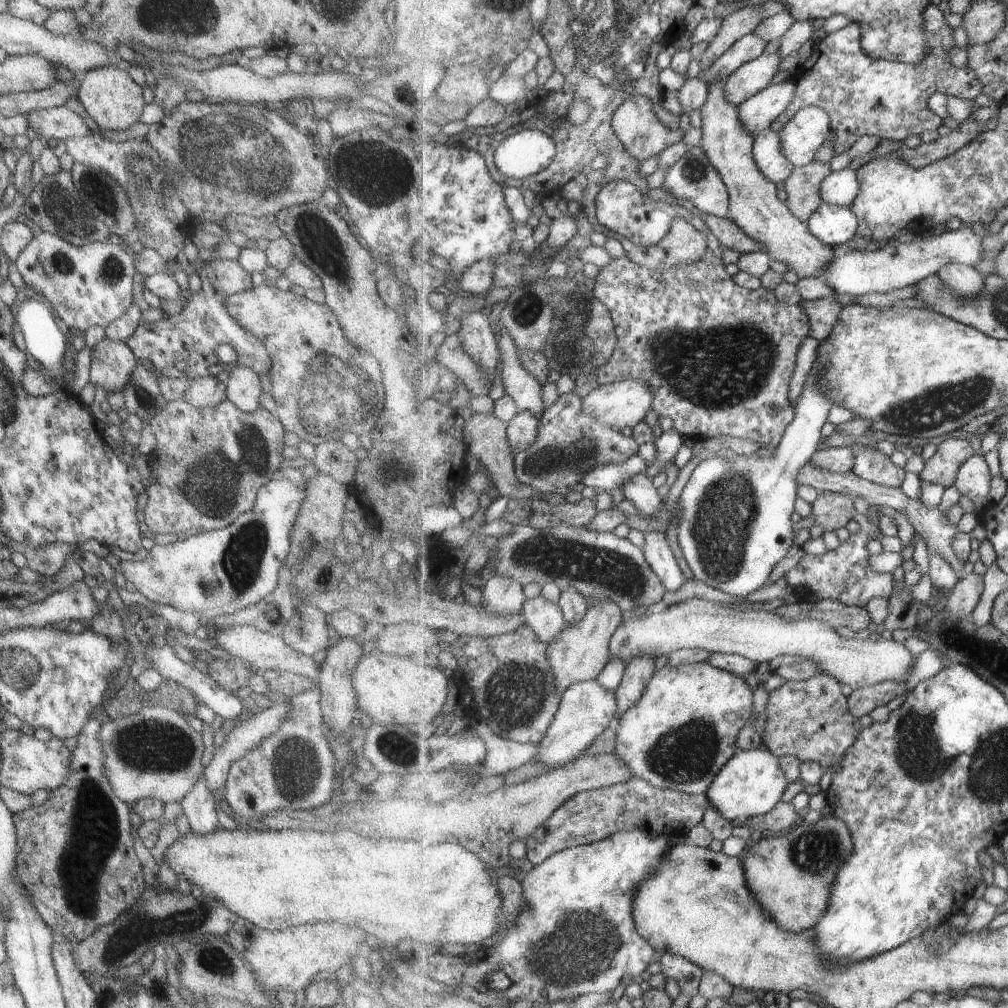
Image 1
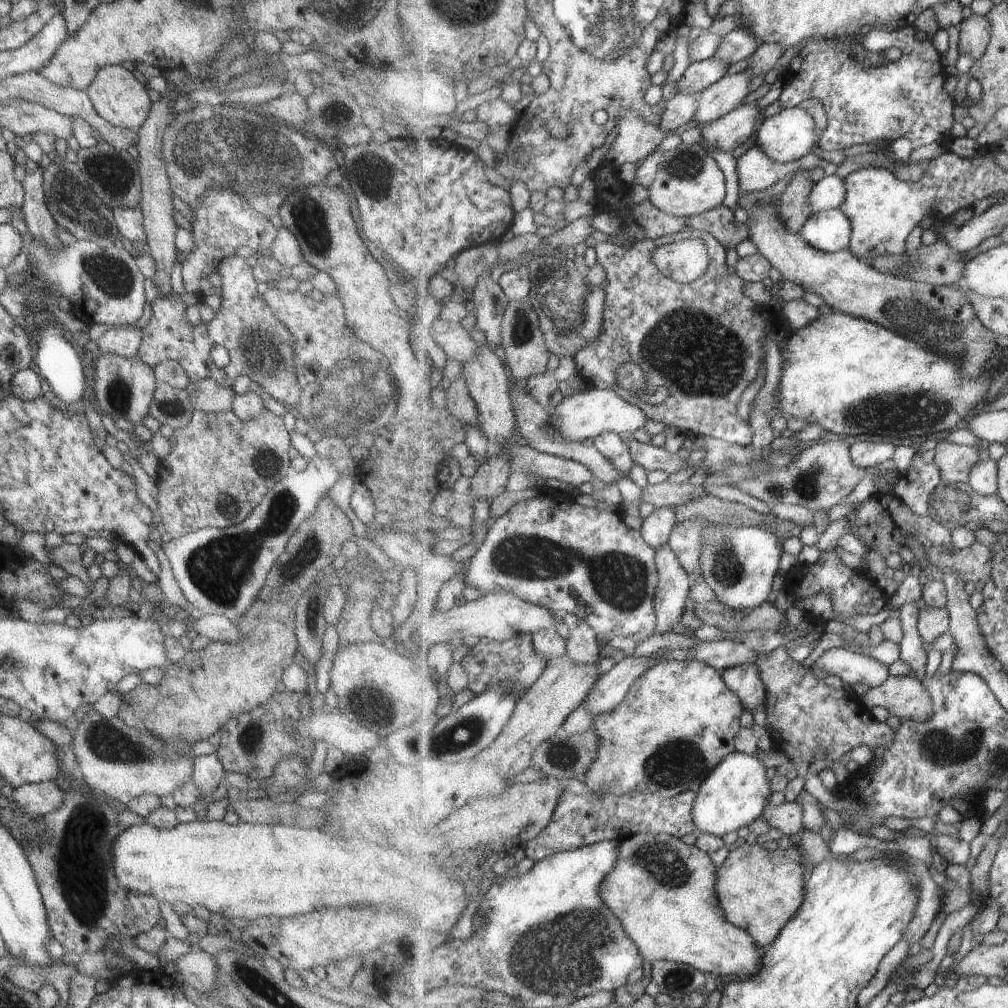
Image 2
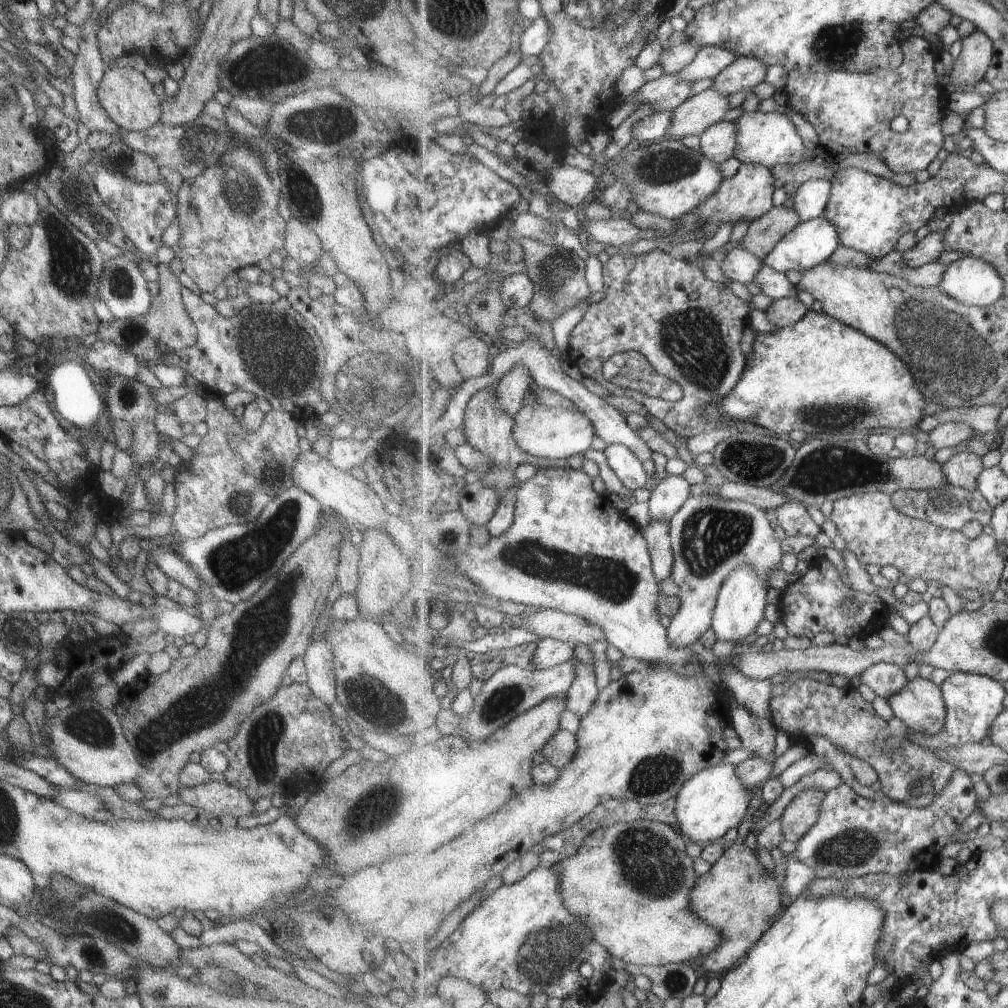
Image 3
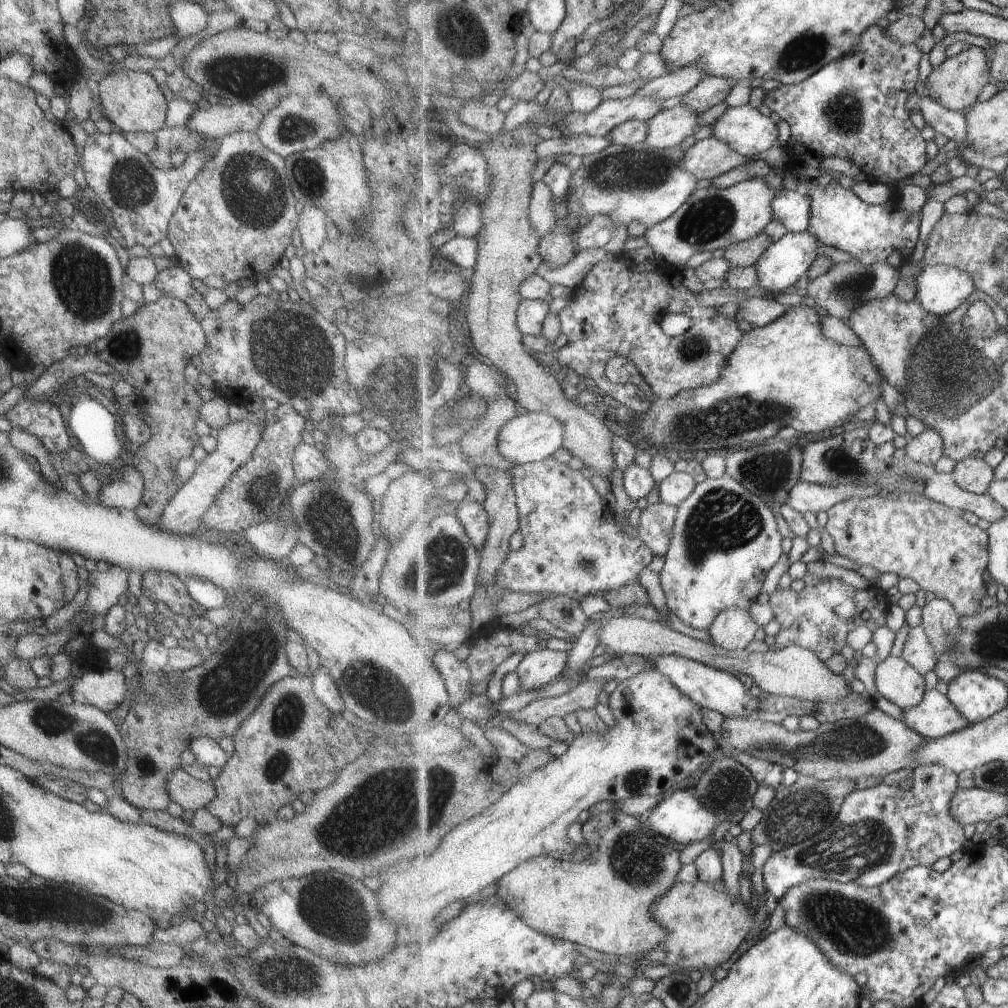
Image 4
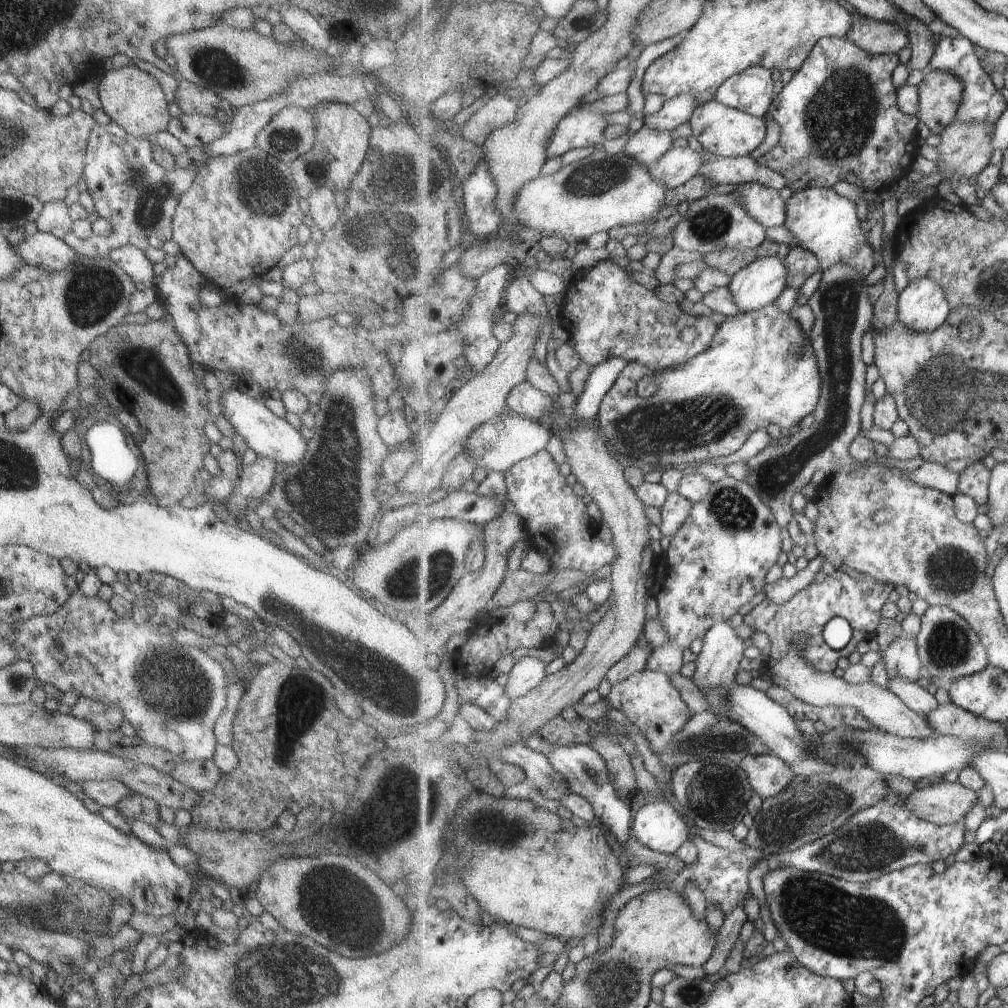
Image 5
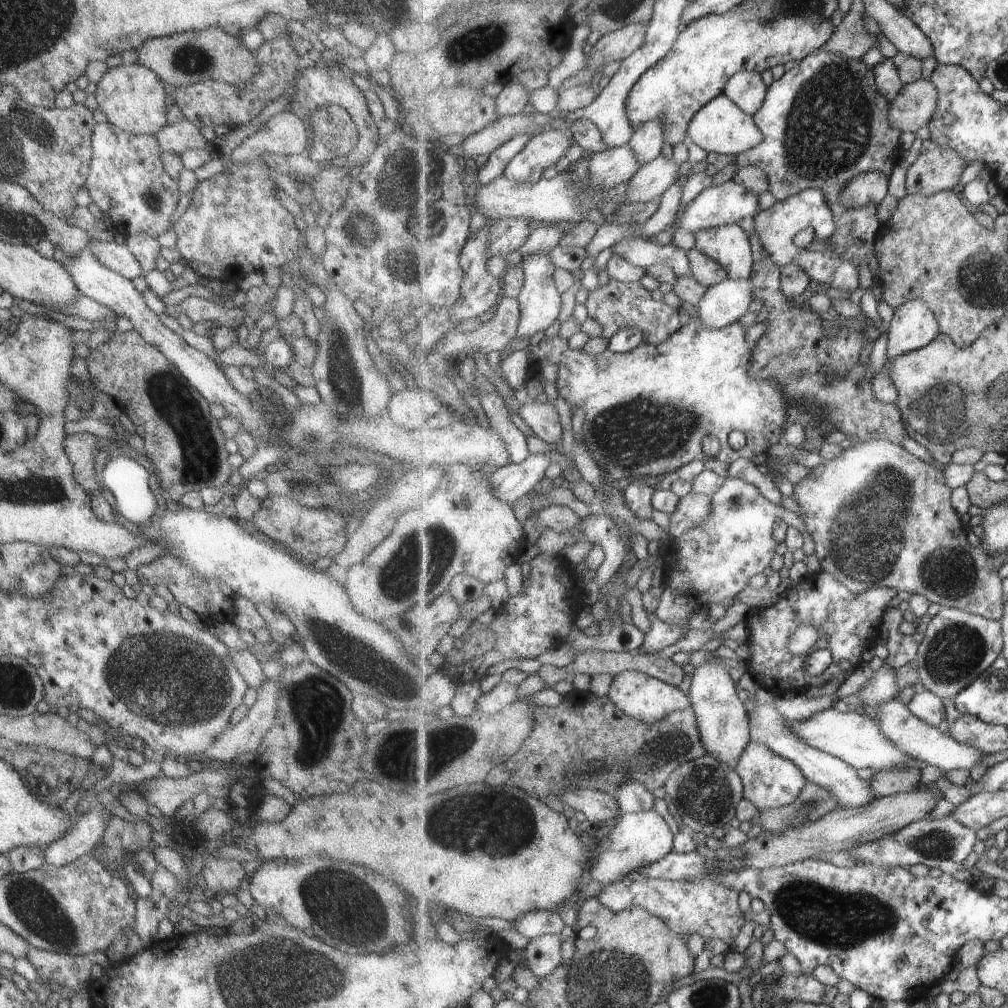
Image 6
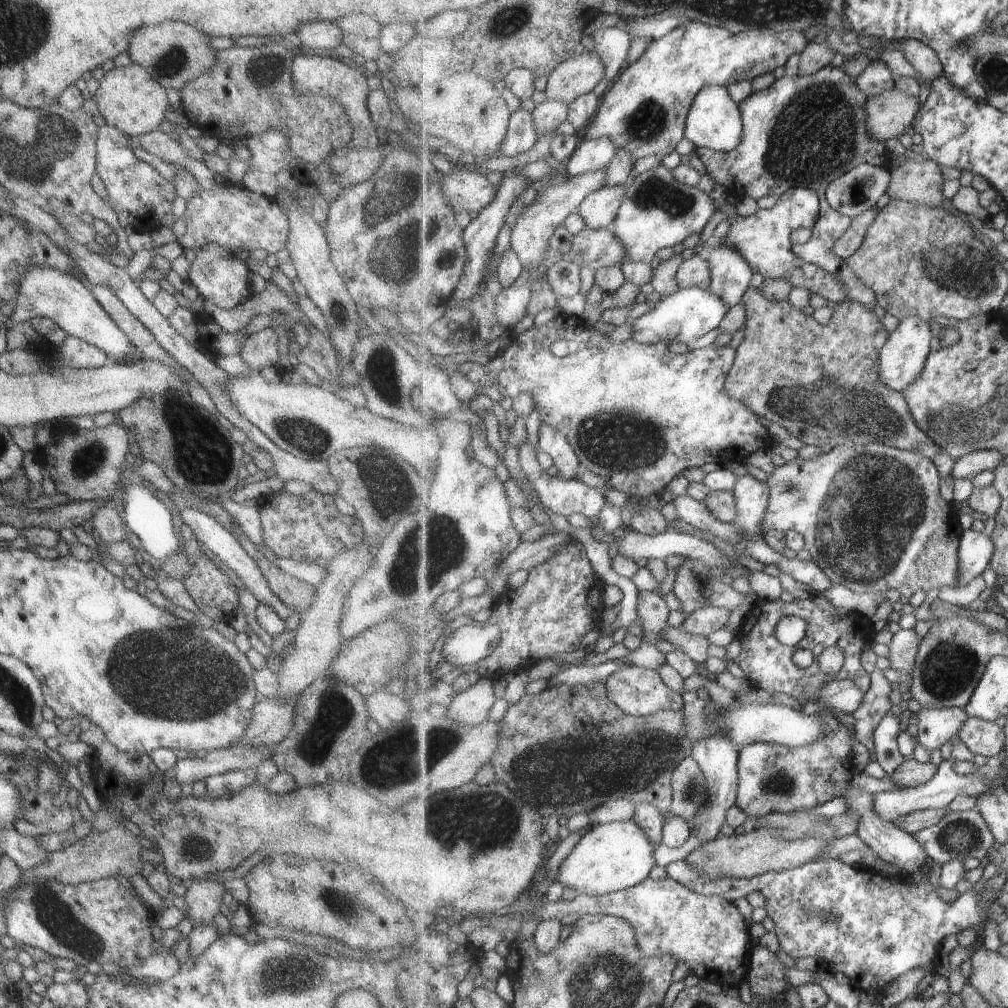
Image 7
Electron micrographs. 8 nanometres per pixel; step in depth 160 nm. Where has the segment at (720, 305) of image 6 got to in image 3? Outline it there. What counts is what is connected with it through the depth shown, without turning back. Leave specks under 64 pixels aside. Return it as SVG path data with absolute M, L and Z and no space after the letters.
M819 216L799 224L792 232L789 232L781 242L765 256L764 264L773 270L784 273L789 270L811 270L831 258L831 254L841 246L841 234L837 226L833 226L825 216Z

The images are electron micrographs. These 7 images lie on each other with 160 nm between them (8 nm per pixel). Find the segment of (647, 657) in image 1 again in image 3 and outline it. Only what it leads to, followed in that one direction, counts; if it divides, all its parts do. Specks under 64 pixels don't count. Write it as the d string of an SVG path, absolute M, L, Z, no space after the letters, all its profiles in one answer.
M651 519L641 530L649 544L652 566L659 584L664 580L671 579L674 568L674 552L670 536L670 522Z

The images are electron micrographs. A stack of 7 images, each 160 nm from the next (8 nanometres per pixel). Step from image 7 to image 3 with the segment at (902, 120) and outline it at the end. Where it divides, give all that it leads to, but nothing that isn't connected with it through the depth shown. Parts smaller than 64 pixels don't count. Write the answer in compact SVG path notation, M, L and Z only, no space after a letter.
M975 30L966 38L962 38L962 51L956 60L953 62L953 68L950 77L957 84L967 84L969 86L977 86L981 80L985 81L988 71L991 69L991 64L994 61L994 43L991 42L989 35L983 30Z

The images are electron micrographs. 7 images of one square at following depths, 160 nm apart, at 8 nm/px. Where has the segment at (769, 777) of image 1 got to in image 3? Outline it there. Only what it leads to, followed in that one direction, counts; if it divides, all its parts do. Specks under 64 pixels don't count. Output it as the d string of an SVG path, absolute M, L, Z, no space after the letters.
M723 761L703 768L683 786L677 796L677 818L683 834L687 834L691 842L704 846L719 842L731 828L739 827L749 813L750 800L751 792L743 778L739 778L739 766Z

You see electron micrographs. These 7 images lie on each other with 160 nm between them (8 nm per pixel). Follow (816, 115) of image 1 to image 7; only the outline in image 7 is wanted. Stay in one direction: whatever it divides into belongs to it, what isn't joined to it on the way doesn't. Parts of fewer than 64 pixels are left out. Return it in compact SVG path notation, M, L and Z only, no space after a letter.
M707 85L699 91L694 104L686 118L686 138L695 147L707 147L716 151L729 152L739 146L742 141L745 126L741 106L730 95L728 87Z

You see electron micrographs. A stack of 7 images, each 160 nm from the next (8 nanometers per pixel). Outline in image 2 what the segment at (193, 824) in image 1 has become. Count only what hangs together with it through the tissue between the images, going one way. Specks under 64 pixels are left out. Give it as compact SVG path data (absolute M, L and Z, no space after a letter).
M214 753L199 755L193 759L190 779L200 792L199 801L213 792L224 774L224 768Z

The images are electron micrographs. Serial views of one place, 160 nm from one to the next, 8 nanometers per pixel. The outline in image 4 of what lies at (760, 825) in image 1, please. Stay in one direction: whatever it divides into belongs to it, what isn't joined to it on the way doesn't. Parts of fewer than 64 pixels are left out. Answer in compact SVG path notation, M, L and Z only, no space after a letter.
M800 775L795 784L780 786L776 798L763 812L767 827L765 833L768 845L774 852L782 851L787 847L799 844L830 825L837 818L844 800L857 789L857 784L851 779L819 780L817 777Z

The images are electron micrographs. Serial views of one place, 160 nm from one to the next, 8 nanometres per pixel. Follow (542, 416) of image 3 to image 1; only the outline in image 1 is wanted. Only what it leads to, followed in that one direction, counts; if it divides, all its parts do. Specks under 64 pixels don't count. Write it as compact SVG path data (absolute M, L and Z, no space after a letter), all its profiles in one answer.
M627 379L616 383L609 383L593 389L582 397L582 409L594 419L612 426L617 430L635 428L639 422L645 420L647 412L654 404L654 391L650 383L635 379Z

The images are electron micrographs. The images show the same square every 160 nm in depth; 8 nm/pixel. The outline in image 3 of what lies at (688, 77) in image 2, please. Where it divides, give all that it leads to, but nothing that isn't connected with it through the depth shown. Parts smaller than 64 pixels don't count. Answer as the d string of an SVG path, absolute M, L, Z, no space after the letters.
M665 74L657 80L645 83L635 91L635 100L652 104L656 111L675 111L683 102L691 98L689 80L681 80L679 74Z

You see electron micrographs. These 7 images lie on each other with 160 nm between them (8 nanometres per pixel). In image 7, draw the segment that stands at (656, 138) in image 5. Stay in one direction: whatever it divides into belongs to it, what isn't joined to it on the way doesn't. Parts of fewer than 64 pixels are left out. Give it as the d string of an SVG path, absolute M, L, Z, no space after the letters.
M601 169L591 173L577 175L566 180L555 179L544 185L537 198L519 215L515 226L511 230L510 244L516 254L521 258L525 268L534 276L532 281L532 297L527 304L527 312L531 315L539 314L545 308L556 308L558 296L548 281L549 267L544 262L544 256L549 239L559 225L564 224L567 216L578 212L580 204L591 193L605 188L606 170Z

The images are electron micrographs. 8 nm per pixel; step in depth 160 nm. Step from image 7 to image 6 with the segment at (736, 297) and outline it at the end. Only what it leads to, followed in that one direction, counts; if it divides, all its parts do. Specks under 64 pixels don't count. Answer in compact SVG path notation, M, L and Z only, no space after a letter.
M735 223L697 231L695 247L716 260L728 272L729 279L749 279L755 258L747 233Z

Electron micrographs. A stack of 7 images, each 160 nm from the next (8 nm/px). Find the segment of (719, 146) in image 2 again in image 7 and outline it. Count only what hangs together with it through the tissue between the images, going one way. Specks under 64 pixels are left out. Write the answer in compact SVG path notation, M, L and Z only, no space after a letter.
M628 181L625 185L618 187L605 187L603 189L596 190L585 198L585 200L580 204L580 208L578 210L578 214L581 216L585 226L595 230L613 230L616 218L618 217L620 204L622 203L624 194L626 193L626 186L629 183L630 182Z

